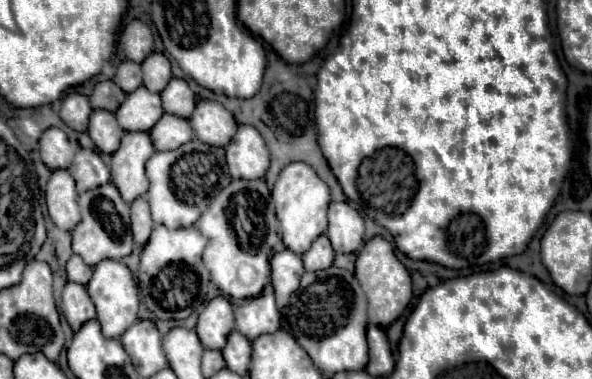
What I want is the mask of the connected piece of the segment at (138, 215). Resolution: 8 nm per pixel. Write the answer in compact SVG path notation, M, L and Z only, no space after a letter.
M138 198L138 202L130 204L132 208L132 234L134 234L134 242L140 246L146 246L150 232L152 232L152 218L150 218L150 208L146 198Z

